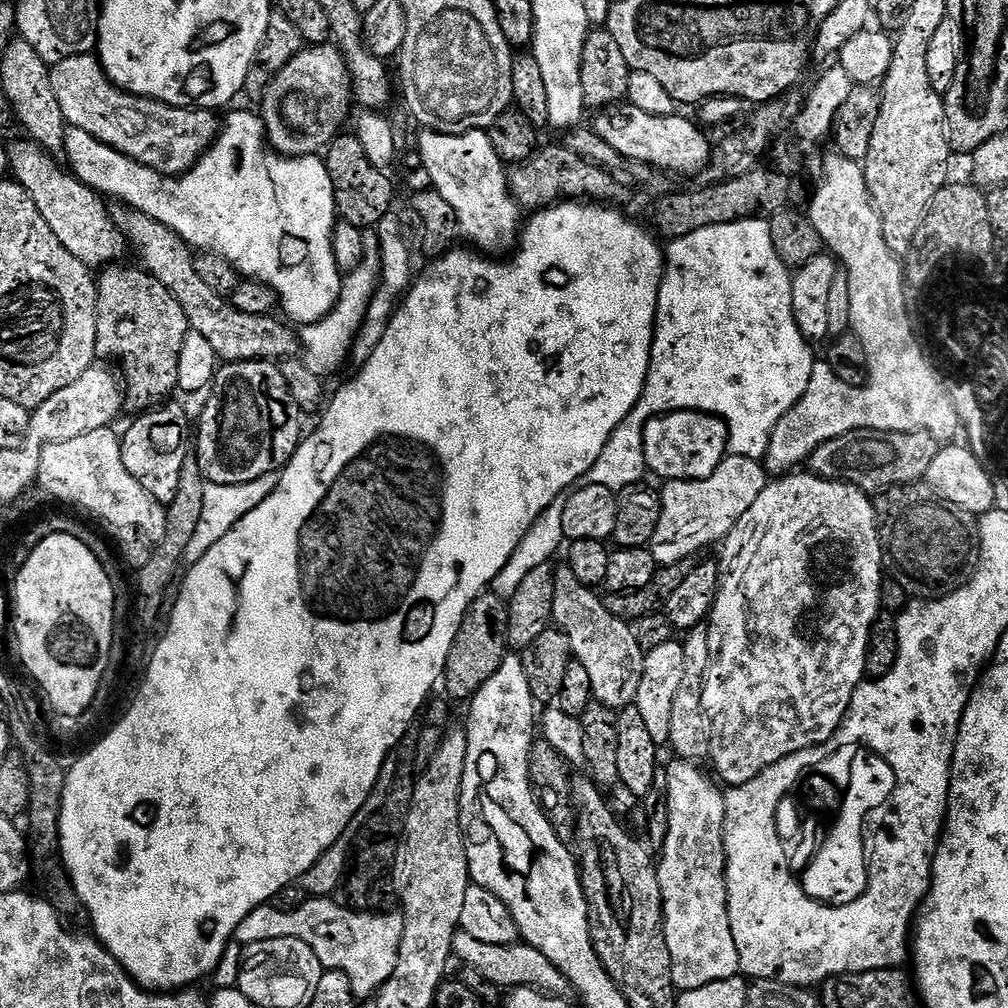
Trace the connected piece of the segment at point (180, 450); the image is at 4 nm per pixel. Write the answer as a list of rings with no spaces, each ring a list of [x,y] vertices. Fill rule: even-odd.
[[[165,403],[159,408],[152,409],[137,415],[136,420],[125,432],[122,432],[120,449],[122,462],[126,462],[126,470],[142,482],[142,486],[159,504],[169,505],[178,493],[179,479],[181,477],[182,462],[190,453],[190,440],[184,437],[188,428],[188,416],[180,404]]]

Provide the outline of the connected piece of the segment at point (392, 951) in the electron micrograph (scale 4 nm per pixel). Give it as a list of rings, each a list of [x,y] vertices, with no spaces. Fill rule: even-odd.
[[[308,898],[305,904],[292,908],[287,912],[284,908],[275,908],[275,903],[269,902],[250,910],[246,918],[238,926],[234,940],[240,946],[257,944],[258,942],[270,942],[274,938],[298,938],[314,950],[318,962],[326,969],[341,971],[350,978],[353,986],[353,994],[356,998],[375,996],[377,990],[392,977],[398,966],[398,954],[402,946],[402,934],[404,933],[404,918],[399,911],[376,912],[380,910],[357,910],[343,903],[335,904],[332,898]]]

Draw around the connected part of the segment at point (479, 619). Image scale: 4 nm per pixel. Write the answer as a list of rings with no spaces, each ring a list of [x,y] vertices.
[[[488,590],[468,607],[462,626],[454,638],[454,646],[448,655],[442,677],[442,688],[454,699],[471,701],[476,691],[487,680],[494,678],[498,666],[502,666],[505,656],[509,655],[508,605],[509,601],[505,597],[495,596]]]

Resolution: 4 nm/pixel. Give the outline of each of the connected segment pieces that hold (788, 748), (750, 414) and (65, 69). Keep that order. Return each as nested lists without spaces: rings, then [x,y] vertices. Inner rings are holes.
[[[808,470],[785,474],[768,483],[762,494],[758,494],[754,506],[750,506],[750,510],[746,510],[746,514],[738,518],[734,530],[730,530],[730,534],[722,541],[720,550],[720,588],[716,591],[712,615],[706,621],[710,658],[704,677],[702,706],[704,715],[708,717],[708,729],[712,732],[710,764],[716,767],[715,775],[721,781],[724,779],[725,785],[731,786],[750,782],[750,778],[758,778],[762,770],[774,766],[774,762],[782,762],[782,758],[790,754],[826,743],[838,730],[848,712],[854,690],[866,680],[868,639],[872,633],[873,622],[882,612],[880,583],[883,582],[884,576],[886,580],[886,557],[884,547],[880,544],[876,505],[870,499],[869,493],[862,492],[858,486],[842,480],[824,480],[821,476],[813,476]]]
[[[751,218],[703,227],[671,241],[667,247],[644,394],[618,430],[614,430],[602,454],[598,454],[598,462],[590,466],[586,480],[594,486],[619,490],[641,483],[646,476],[644,428],[654,417],[669,412],[705,412],[717,416],[728,428],[731,455],[763,461],[772,432],[798,398],[806,394],[810,374],[818,363],[817,357],[812,357],[813,345],[798,330],[798,322],[794,322],[793,273],[778,258],[778,250],[774,250],[767,219]]]
[[[92,54],[51,65],[50,86],[54,86],[58,106],[71,127],[86,130],[98,142],[164,176],[190,171],[212,147],[222,127],[221,117],[207,108],[179,108],[117,88]]]

